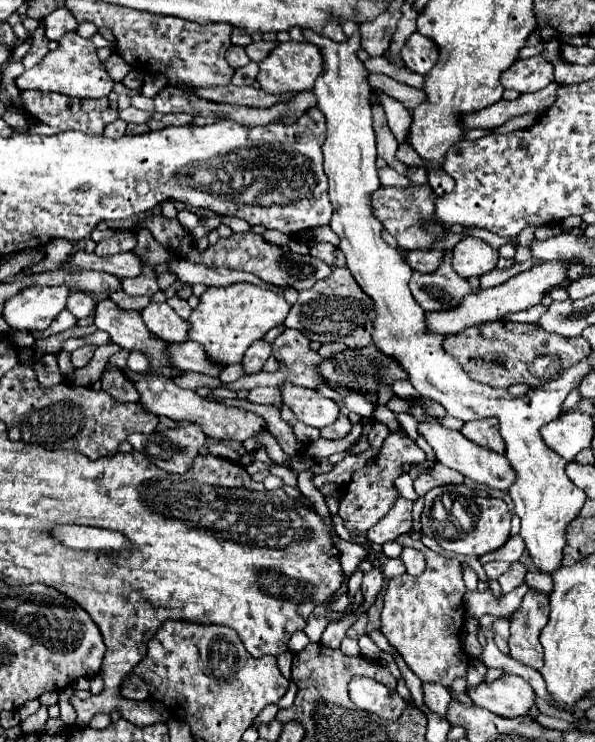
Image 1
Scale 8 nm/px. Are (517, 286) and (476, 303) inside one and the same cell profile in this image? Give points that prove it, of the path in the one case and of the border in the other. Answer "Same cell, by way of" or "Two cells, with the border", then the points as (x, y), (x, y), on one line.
Same cell, by way of (496, 294)

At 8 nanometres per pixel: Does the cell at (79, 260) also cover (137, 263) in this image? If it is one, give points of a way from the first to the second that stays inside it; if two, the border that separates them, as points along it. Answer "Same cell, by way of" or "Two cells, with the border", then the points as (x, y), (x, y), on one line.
Same cell, by way of (124, 270)

